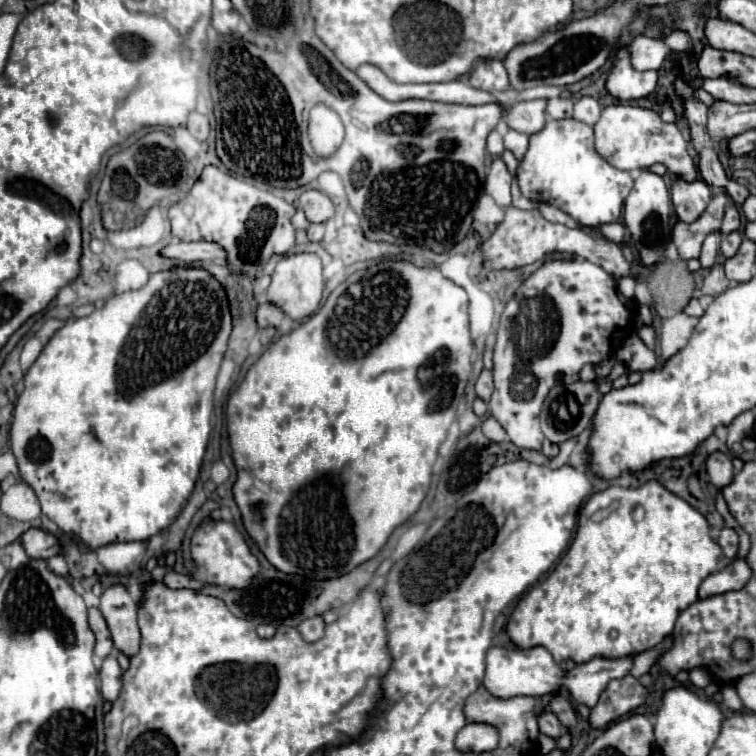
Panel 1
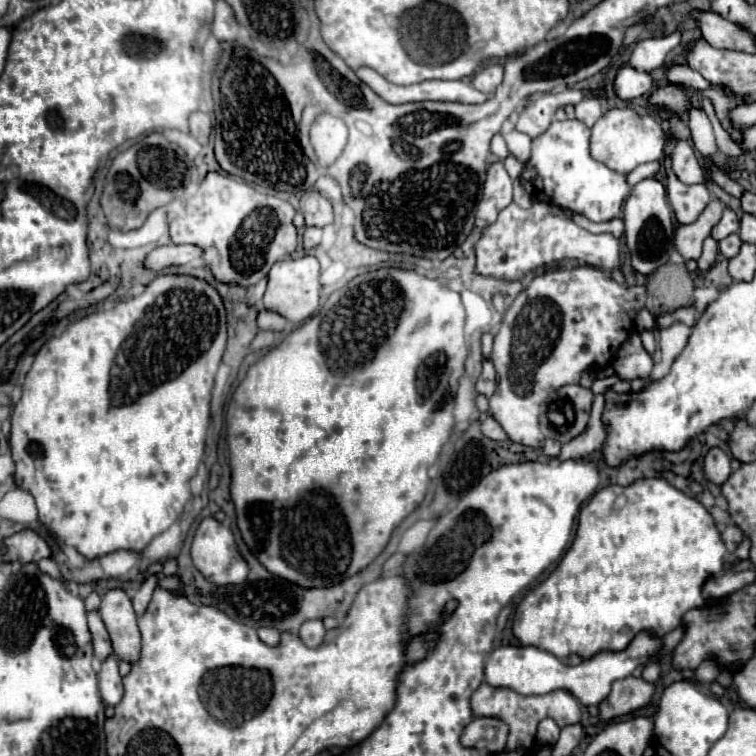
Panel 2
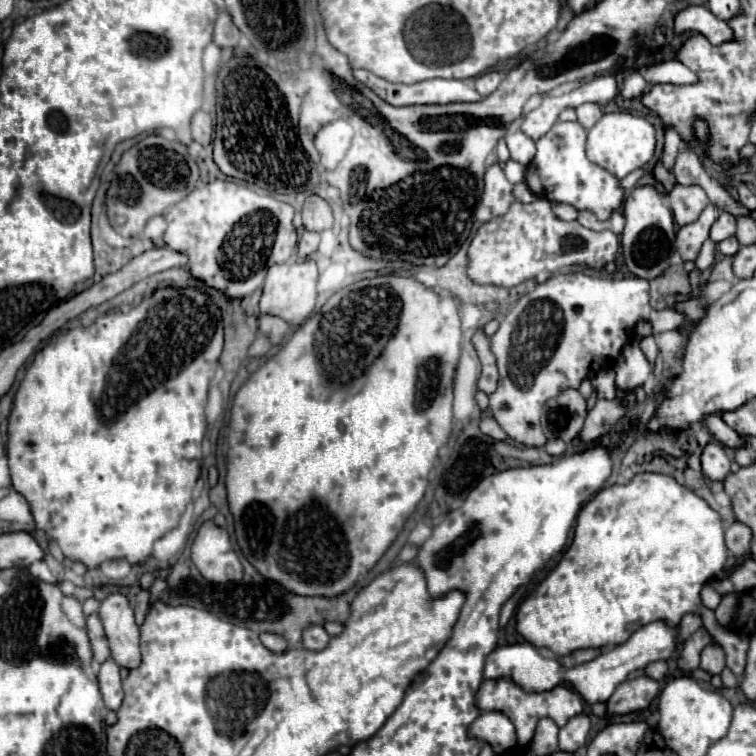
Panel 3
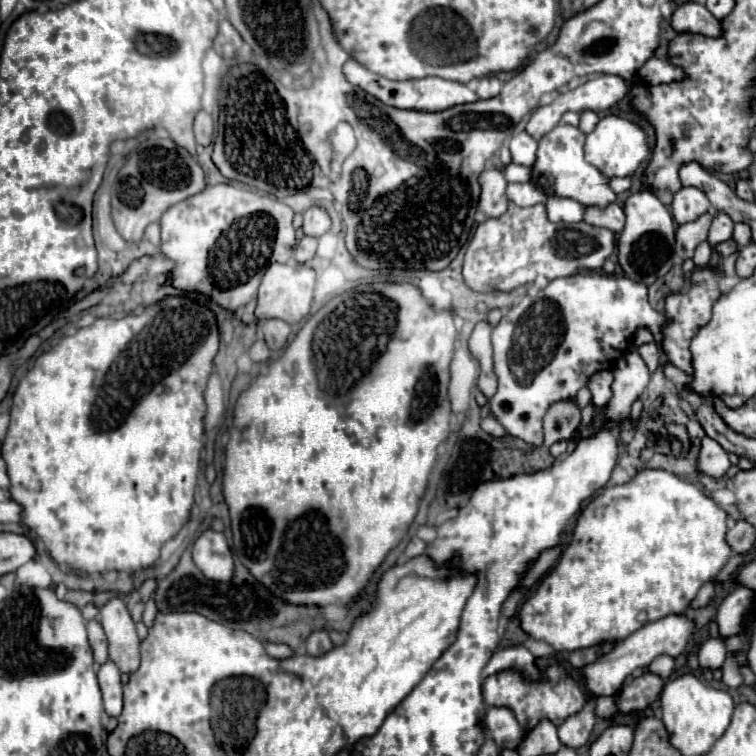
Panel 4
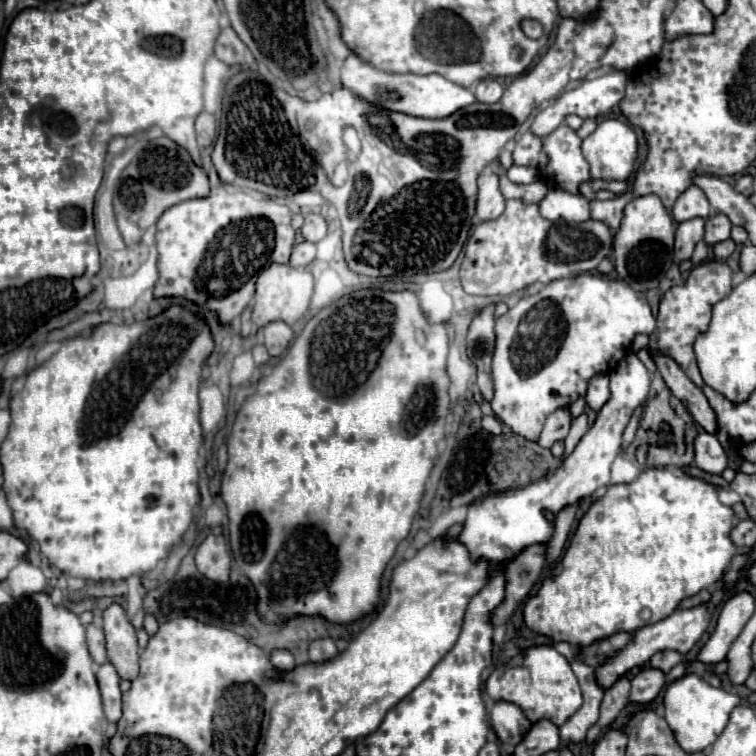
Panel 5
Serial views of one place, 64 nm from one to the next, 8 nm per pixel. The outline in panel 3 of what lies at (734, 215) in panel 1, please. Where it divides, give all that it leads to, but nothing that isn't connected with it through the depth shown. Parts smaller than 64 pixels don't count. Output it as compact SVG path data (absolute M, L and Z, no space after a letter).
M724 210L724 212L720 212L720 218L712 224L710 238L714 242L722 242L722 240L734 236L734 232L736 232L736 216Z

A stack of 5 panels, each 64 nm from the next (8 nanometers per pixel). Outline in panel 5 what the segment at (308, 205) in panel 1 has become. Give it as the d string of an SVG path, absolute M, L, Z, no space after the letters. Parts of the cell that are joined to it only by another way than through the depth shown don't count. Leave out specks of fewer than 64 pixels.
M306 214L304 216L304 226L302 226L302 236L310 242L318 242L324 238L328 232L328 224L320 214Z

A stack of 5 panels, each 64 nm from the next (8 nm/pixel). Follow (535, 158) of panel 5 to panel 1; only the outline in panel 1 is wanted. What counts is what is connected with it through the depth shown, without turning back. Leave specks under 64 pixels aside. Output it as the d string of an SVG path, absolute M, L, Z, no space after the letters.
M508 130L508 134L504 136L504 146L520 160L528 148L528 136L516 130Z

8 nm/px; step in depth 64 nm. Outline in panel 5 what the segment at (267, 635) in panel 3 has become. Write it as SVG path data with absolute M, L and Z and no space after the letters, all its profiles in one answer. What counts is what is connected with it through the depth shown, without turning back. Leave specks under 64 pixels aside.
M278 650L278 652L270 652L270 660L278 670L290 670L294 668L294 656L286 650Z

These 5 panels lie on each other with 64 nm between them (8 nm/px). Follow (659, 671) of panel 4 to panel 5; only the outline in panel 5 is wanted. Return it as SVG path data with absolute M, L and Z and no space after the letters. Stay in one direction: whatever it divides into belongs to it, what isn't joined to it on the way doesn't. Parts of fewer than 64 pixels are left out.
M664 650L664 652L658 652L658 654L654 654L654 656L650 658L650 666L662 670L664 674L668 674L676 664L680 664L680 660L682 660L682 654Z

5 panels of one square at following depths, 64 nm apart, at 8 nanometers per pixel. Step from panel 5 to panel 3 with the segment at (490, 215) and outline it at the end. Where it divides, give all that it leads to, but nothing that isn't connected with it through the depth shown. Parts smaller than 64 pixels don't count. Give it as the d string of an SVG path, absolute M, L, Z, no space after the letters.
M492 164L488 170L486 170L486 176L484 176L484 194L482 194L482 204L492 208L492 212L498 216L498 214L504 214L510 204L514 202L514 196L512 196L512 184L508 182L504 170L500 164Z

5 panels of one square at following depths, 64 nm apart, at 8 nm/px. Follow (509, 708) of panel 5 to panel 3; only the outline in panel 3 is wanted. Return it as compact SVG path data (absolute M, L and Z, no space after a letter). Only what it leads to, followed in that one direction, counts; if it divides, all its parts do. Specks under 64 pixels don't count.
M482 712L470 724L470 738L488 742L496 754L504 754L516 744L514 726L502 712Z

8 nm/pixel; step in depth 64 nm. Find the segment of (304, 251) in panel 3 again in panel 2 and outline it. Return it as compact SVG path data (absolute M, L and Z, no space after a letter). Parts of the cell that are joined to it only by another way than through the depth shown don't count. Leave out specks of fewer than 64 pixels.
M306 228L304 232L304 248L312 248L316 244L320 244L322 240L322 230L320 228Z

